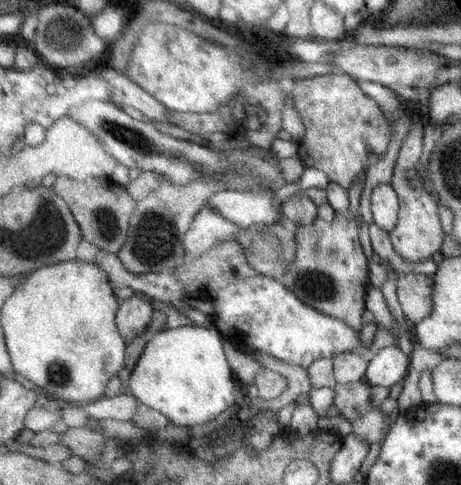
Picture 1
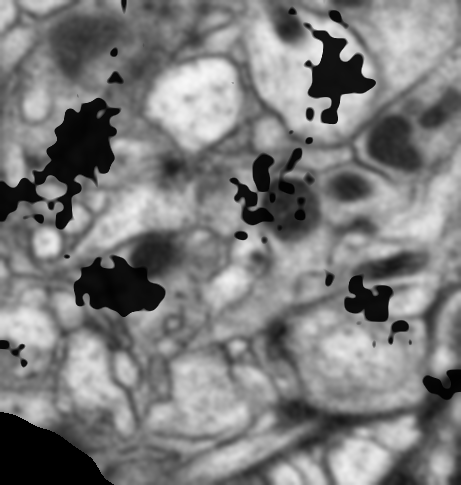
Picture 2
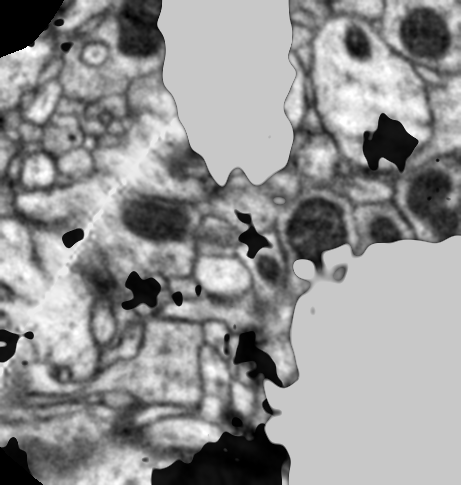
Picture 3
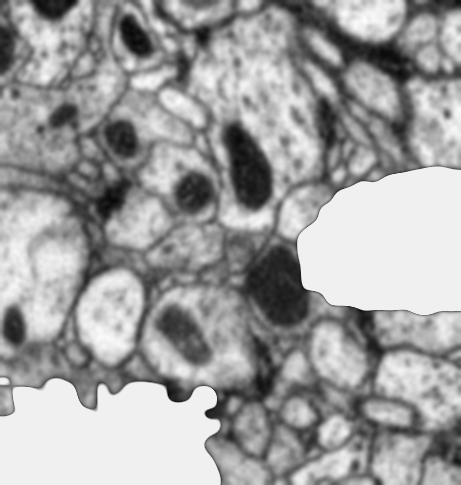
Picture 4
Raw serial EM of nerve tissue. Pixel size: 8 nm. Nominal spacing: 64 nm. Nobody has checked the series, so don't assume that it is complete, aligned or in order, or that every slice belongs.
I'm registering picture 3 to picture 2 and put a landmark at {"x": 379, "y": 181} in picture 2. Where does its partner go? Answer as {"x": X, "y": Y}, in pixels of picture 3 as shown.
{"x": 406, "y": 234}

